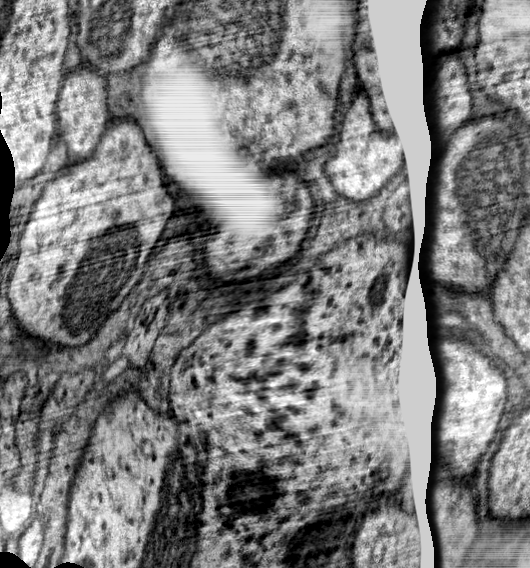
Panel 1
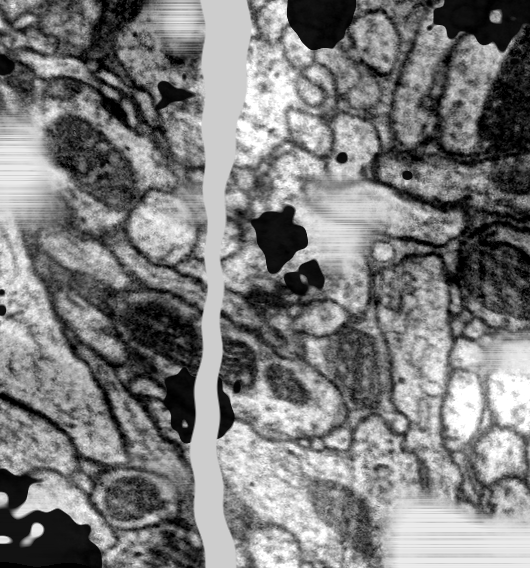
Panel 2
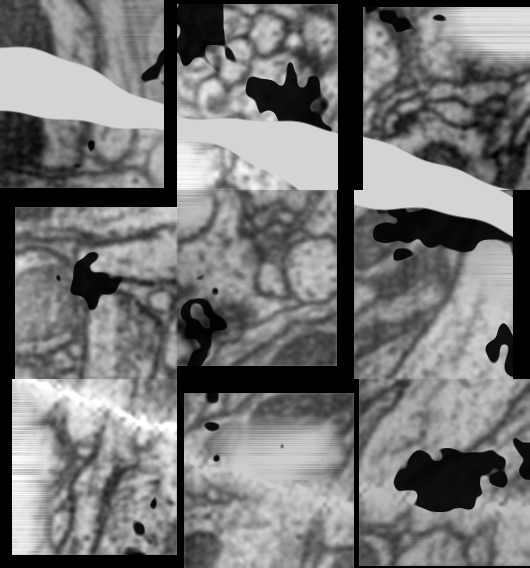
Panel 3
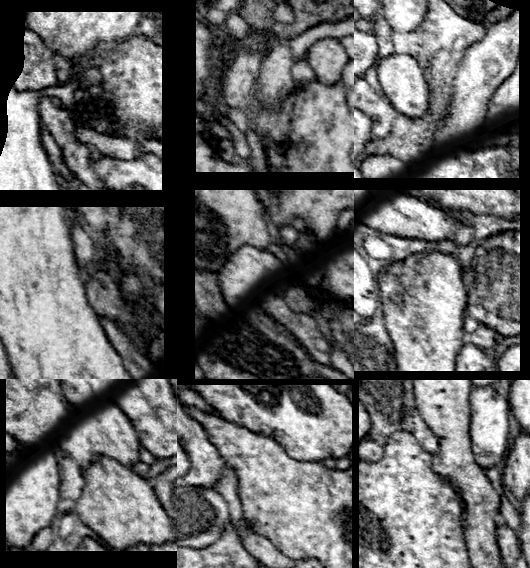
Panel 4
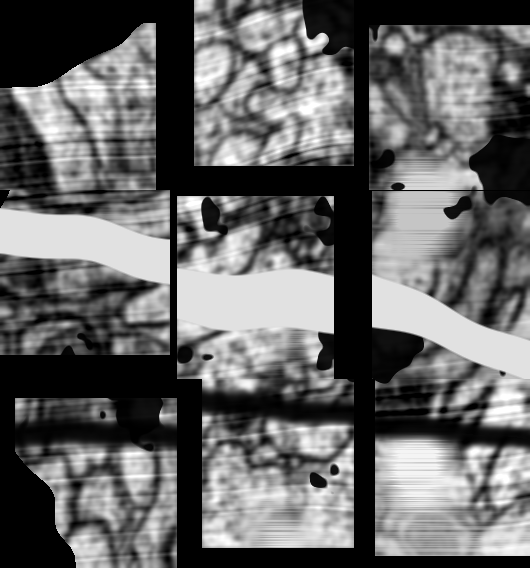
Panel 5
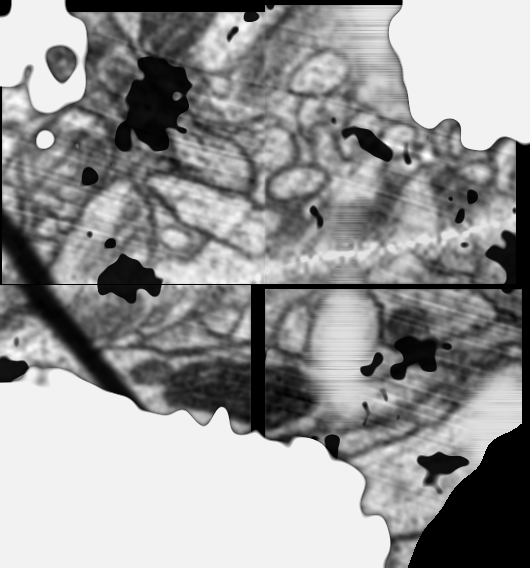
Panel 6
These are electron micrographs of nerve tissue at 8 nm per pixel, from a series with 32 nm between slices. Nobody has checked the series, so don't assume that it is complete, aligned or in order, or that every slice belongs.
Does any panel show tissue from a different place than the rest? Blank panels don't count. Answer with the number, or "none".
1

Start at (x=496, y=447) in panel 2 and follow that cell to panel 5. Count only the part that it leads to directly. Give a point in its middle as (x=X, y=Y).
(x=100, y=496)

